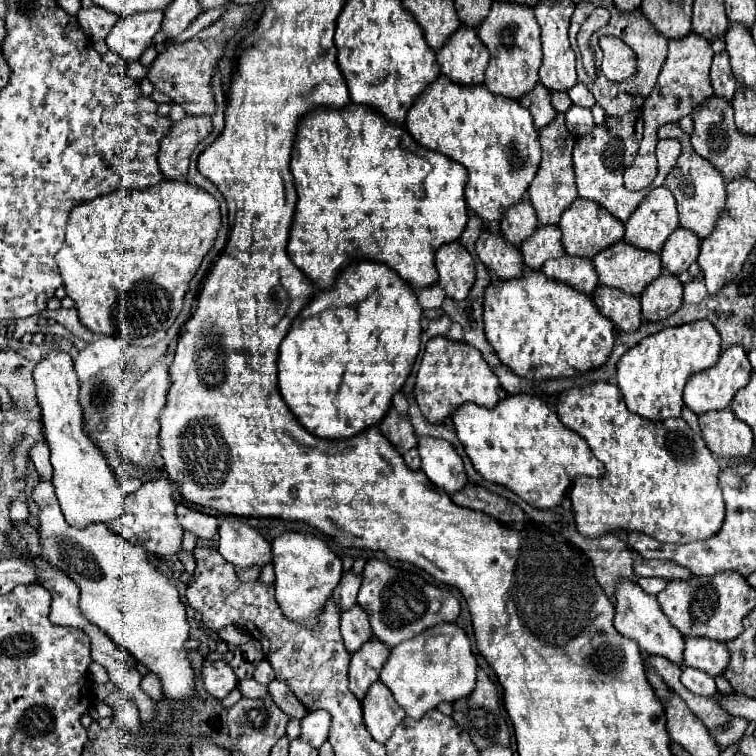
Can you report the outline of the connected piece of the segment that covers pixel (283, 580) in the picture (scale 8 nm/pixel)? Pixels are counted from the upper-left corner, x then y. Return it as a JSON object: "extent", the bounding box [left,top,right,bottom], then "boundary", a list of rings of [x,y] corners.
{"extent":[273,532,341,628],"boundary":[[[285,532],[273,540],[273,566],[275,566],[275,598],[287,620],[307,628],[315,628],[319,614],[331,598],[335,586],[341,580],[341,560],[329,546],[311,534]]]}

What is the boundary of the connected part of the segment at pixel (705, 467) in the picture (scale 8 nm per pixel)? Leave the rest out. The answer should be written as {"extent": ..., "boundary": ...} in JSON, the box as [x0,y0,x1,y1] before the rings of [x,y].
{"extent":[557,382,725,544],"boundary":[[[597,382],[587,388],[561,394],[557,402],[557,416],[567,428],[577,432],[589,444],[601,462],[605,462],[605,474],[601,478],[575,478],[569,494],[581,536],[601,538],[615,530],[631,530],[643,532],[659,542],[687,544],[695,540],[707,540],[721,530],[725,520],[725,500],[717,480],[719,462],[713,458],[705,440],[695,436],[683,418],[671,418],[667,422],[655,424],[635,416],[625,408],[619,388],[609,382]]]}

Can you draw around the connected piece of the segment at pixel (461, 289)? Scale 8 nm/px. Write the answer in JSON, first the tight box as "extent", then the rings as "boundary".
{"extent":[435,242,475,302],"boundary":[[[459,242],[443,244],[437,250],[435,266],[439,272],[437,284],[445,294],[457,302],[465,300],[475,282],[475,262],[471,254]]]}

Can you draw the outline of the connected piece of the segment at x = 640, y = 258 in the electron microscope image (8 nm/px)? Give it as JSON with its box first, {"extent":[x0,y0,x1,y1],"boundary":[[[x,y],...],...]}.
{"extent":[593,242,661,296],"boundary":[[[619,242],[603,252],[599,252],[593,258],[595,270],[599,274],[599,284],[601,286],[609,286],[609,288],[617,288],[625,294],[631,296],[641,296],[643,290],[661,274],[661,258],[657,254],[651,254],[647,250],[637,250],[635,246],[627,244],[627,242]]]}

